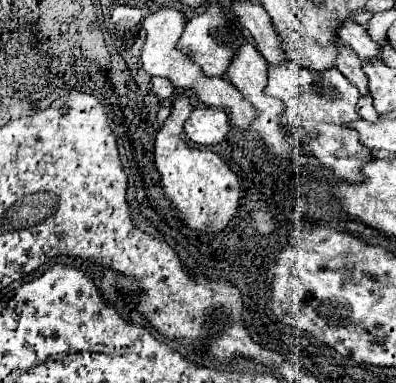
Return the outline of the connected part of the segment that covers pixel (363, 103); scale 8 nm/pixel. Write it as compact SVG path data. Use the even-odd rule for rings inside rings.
M361 96L359 102L357 102L357 114L365 120L371 120L371 122L377 122L379 120L379 114L377 110L373 108L373 98L371 96Z

